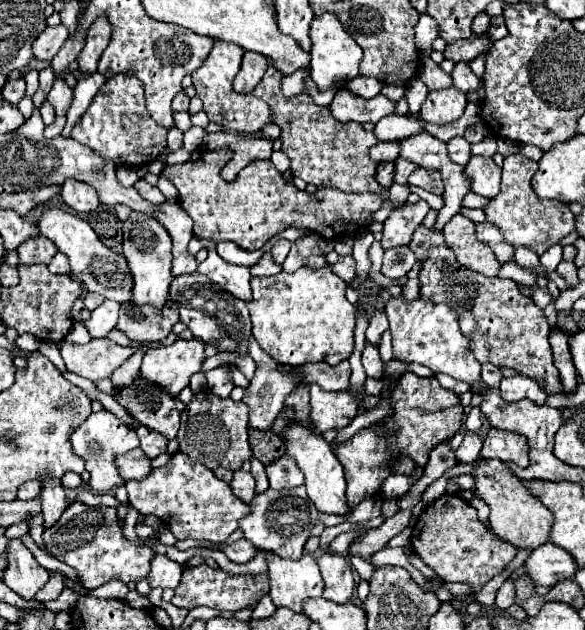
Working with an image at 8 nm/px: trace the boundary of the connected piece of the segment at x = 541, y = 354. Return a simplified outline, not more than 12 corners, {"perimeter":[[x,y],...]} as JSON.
{"perimeter":[[420,223],[420,295],[448,305],[480,363],[560,391],[550,327],[512,279],[458,263]]}

